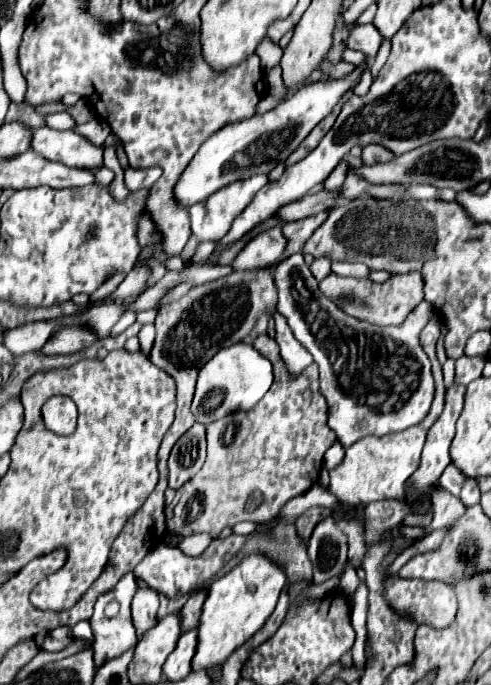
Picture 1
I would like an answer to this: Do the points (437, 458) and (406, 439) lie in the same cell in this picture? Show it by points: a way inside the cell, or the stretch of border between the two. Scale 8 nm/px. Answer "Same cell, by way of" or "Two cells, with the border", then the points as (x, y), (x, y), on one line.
Two cells, with the border (409, 480), (421, 463), (427, 432), (442, 414), (444, 408), (446, 386), (444, 385), (442, 368)

